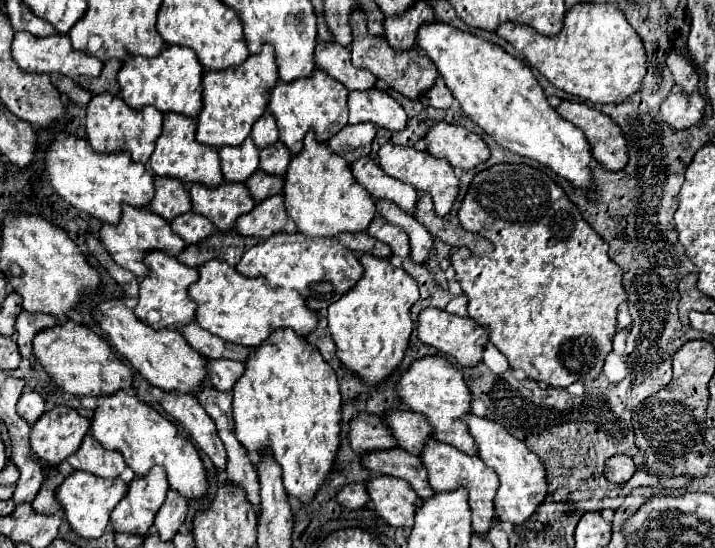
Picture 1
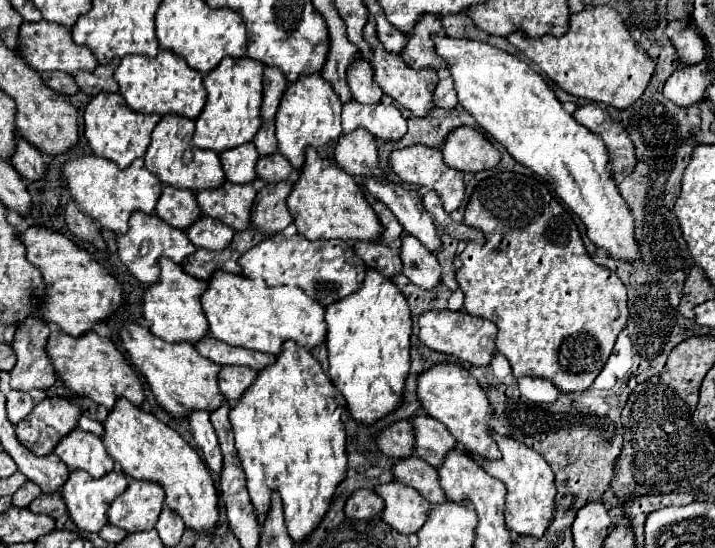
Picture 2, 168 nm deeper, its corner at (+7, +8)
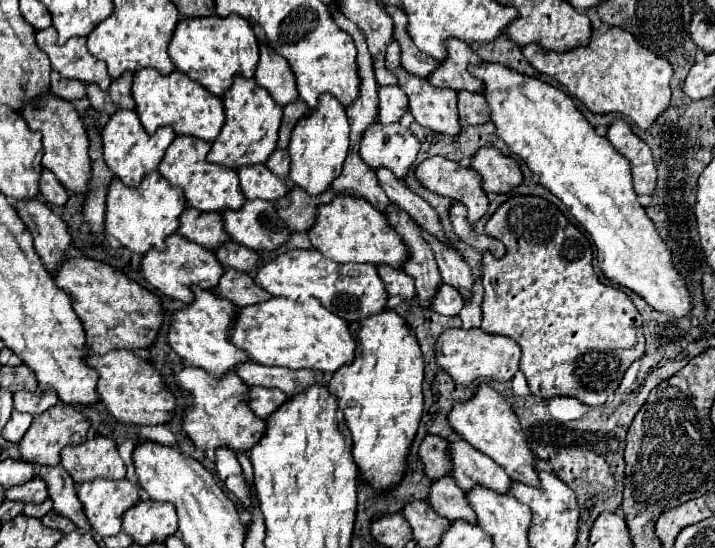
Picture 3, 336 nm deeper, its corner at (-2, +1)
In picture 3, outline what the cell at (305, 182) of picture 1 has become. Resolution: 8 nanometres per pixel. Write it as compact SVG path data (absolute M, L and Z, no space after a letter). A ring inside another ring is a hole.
M340 193L326 205L318 205L316 225L308 231L308 237L316 251L336 263L388 263L392 267L402 267L408 255L400 235L390 227L388 219L366 203L366 199L348 197L346 193Z

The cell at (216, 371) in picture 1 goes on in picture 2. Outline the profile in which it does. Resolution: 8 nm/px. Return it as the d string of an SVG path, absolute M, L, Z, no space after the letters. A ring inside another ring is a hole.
M223 366L221 370L221 380L219 380L219 388L223 392L223 396L235 404L253 382L257 378L257 372L251 368L237 368L237 366Z

